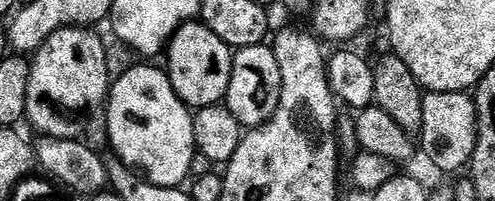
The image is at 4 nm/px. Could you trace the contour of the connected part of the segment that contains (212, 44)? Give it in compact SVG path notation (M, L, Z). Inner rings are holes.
M202 21L182 23L171 36L166 55L165 67L170 74L173 89L188 107L214 107L226 100L235 60L233 48Z

